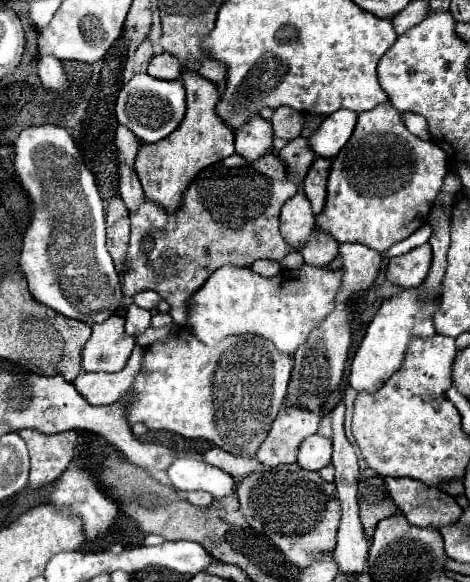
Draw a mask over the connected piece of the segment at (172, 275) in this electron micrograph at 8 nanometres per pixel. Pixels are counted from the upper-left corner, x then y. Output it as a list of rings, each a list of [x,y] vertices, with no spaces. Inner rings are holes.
[[[269,149],[261,159],[247,161],[241,155],[233,153],[231,157],[225,157],[223,161],[209,165],[203,169],[187,187],[183,193],[179,209],[169,215],[165,207],[151,199],[143,199],[141,207],[131,215],[131,239],[127,247],[127,255],[123,261],[121,271],[121,285],[123,293],[127,297],[133,297],[139,291],[151,289],[159,293],[169,305],[171,305],[171,317],[177,325],[185,325],[187,321],[187,301],[193,297],[197,289],[203,287],[203,283],[223,265],[235,265],[235,267],[251,267],[257,259],[273,259],[281,261],[287,253],[299,251],[305,263],[311,265],[329,265],[337,257],[339,243],[325,231],[315,228],[307,243],[300,249],[295,245],[289,245],[281,233],[279,233],[279,211],[281,205],[291,199],[299,191],[299,185],[289,179],[289,173],[285,169],[285,163]]]

